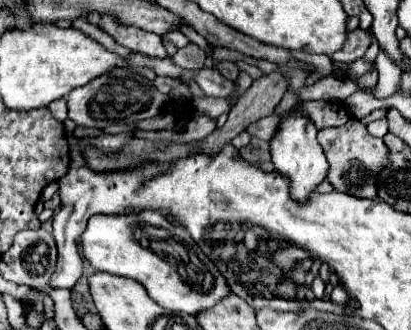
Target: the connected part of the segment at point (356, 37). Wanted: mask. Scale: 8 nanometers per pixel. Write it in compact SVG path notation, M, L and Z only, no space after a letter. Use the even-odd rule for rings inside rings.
M355 29L355 31L349 31L349 37L343 45L341 51L333 53L333 61L345 61L345 63L351 63L351 61L357 61L363 57L363 53L367 51L367 47L371 45L371 35L369 31L363 31L363 29Z

